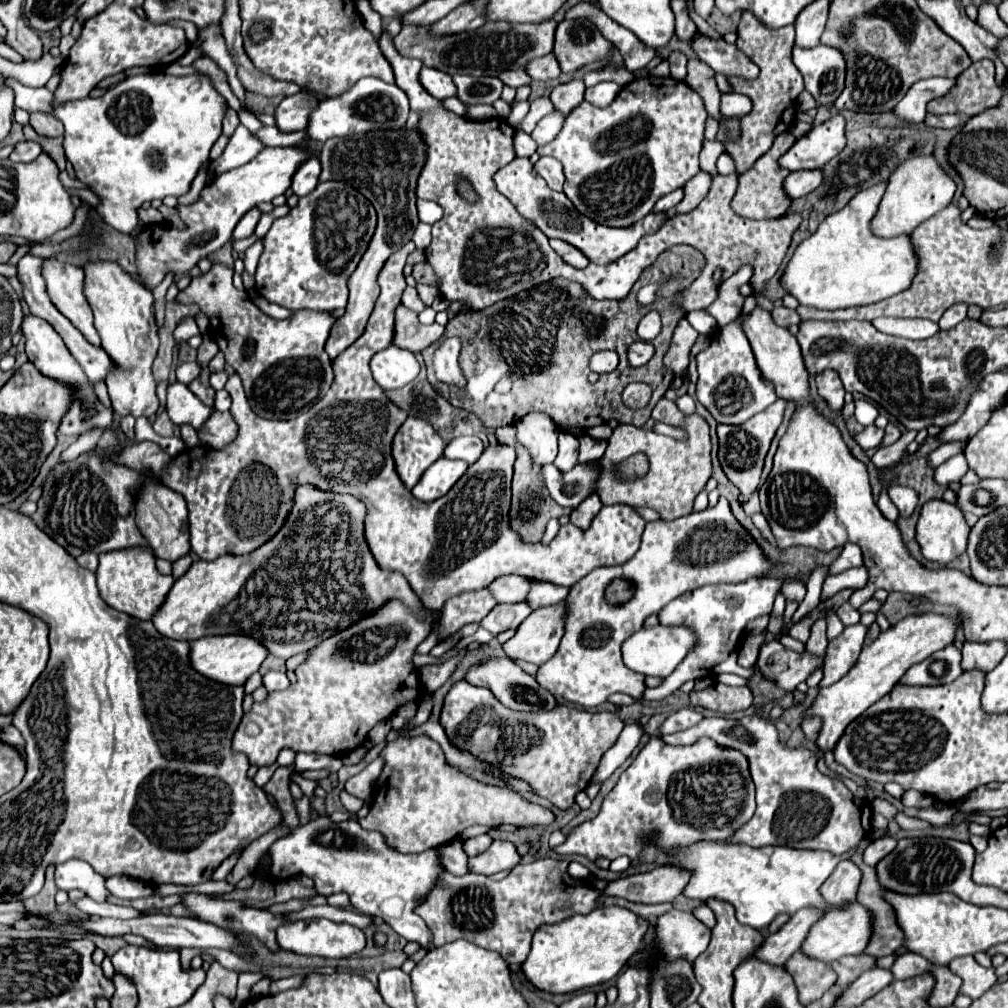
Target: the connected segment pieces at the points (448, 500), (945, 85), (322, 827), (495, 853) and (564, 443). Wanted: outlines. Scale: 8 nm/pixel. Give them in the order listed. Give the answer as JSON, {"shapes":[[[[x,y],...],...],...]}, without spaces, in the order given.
{"shapes":[[[[414,242],[404,244],[398,252],[394,252],[384,264],[378,284],[382,288],[374,314],[368,320],[364,334],[346,348],[334,362],[334,384],[328,394],[320,400],[320,414],[314,418],[300,416],[290,422],[272,422],[258,418],[244,396],[242,380],[238,374],[232,374],[226,382],[226,390],[232,398],[230,412],[238,422],[238,438],[224,450],[206,450],[194,448],[186,450],[174,458],[168,466],[166,486],[184,496],[188,504],[188,520],[190,520],[190,544],[202,560],[216,560],[224,554],[248,554],[256,550],[260,544],[270,540],[286,520],[288,510],[294,502],[296,484],[314,484],[320,490],[354,494],[360,498],[366,508],[366,540],[382,568],[398,570],[406,576],[412,590],[422,598],[422,602],[430,610],[440,610],[442,604],[462,592],[480,590],[490,586],[496,578],[504,574],[518,574],[528,580],[552,582],[558,586],[574,586],[580,578],[590,574],[590,570],[600,566],[616,566],[628,562],[640,548],[640,536],[644,532],[646,520],[634,508],[600,508],[594,516],[590,528],[580,530],[578,526],[568,523],[560,527],[558,536],[550,544],[534,542],[526,544],[520,534],[510,528],[510,490],[508,484],[512,480],[512,466],[516,454],[510,446],[498,444],[488,446],[484,454],[468,466],[464,476],[450,488],[450,492],[434,502],[420,502],[412,496],[412,492],[402,484],[396,474],[394,460],[390,454],[392,438],[406,420],[406,412],[398,410],[394,402],[390,402],[384,390],[374,382],[370,372],[370,358],[388,348],[394,338],[394,310],[400,304],[402,292],[406,288],[404,282],[404,266],[408,254],[414,250]]],[[[928,78],[928,80],[918,80],[908,94],[898,102],[894,112],[908,120],[908,122],[922,122],[926,118],[926,104],[932,102],[934,98],[946,96],[954,88],[956,80],[950,78]]],[[[322,814],[316,820],[298,826],[288,836],[276,840],[258,860],[258,866],[266,868],[268,877],[273,881],[306,874],[314,880],[314,888],[322,896],[346,892],[358,912],[380,916],[398,936],[408,942],[418,942],[420,948],[428,950],[430,930],[426,930],[424,920],[414,914],[414,906],[422,902],[430,886],[438,880],[438,874],[444,872],[438,864],[436,850],[400,854],[388,848],[382,834],[364,830],[356,820],[332,822],[330,816]]],[[[494,840],[488,850],[484,850],[478,856],[470,856],[470,872],[474,874],[496,874],[500,870],[514,868],[520,862],[520,854],[516,852],[516,846],[510,842]]],[[[560,432],[560,438],[558,438],[558,456],[556,456],[554,464],[562,472],[568,472],[568,470],[572,470],[572,466],[576,462],[578,462],[578,438],[568,434],[568,432]]]]}

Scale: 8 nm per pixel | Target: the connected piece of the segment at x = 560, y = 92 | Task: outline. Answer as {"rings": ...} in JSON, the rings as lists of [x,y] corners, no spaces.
{"rings":[[[572,80],[566,84],[558,84],[550,92],[550,100],[558,110],[562,110],[565,116],[568,116],[580,102],[584,100],[584,82],[582,80]]]}

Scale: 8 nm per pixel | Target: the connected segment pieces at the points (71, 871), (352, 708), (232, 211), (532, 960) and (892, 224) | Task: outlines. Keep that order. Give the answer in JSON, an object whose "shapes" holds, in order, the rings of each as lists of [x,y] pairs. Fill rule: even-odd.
{"shapes":[[[[66,860],[54,870],[54,882],[58,890],[78,888],[96,902],[102,902],[106,900],[106,896],[110,896],[104,886],[104,880],[106,878],[94,872],[94,868],[84,860]]],[[[392,600],[382,606],[382,610],[374,610],[374,614],[368,614],[366,618],[354,622],[354,626],[348,626],[346,630],[330,636],[326,642],[320,642],[316,648],[312,648],[310,656],[296,668],[298,680],[294,686],[288,686],[282,692],[268,692],[266,700],[254,702],[250,712],[244,712],[242,722],[232,738],[232,750],[246,754],[250,766],[260,768],[274,764],[282,748],[290,748],[294,752],[344,756],[354,748],[362,746],[368,732],[380,720],[390,718],[402,706],[418,702],[422,698],[422,682],[412,658],[418,644],[432,632],[432,624],[434,616],[416,614],[406,604]],[[248,722],[256,722],[260,726],[260,734],[248,736],[244,732]]],[[[304,144],[284,148],[264,148],[248,164],[216,176],[214,182],[202,190],[200,200],[196,204],[178,206],[178,214],[188,226],[186,230],[176,230],[164,224],[148,226],[138,236],[136,244],[138,272],[144,278],[144,282],[150,288],[154,288],[164,280],[166,272],[174,274],[190,272],[200,258],[222,248],[232,238],[232,230],[238,224],[238,220],[256,204],[270,202],[272,198],[284,194],[290,188],[292,176],[308,158],[312,158],[312,152]]],[[[600,906],[594,908],[590,914],[576,914],[556,926],[542,926],[532,940],[532,950],[526,958],[526,962],[522,964],[522,970],[526,974],[526,978],[538,986],[540,990],[552,992],[552,994],[566,994],[566,992],[574,992],[574,990],[582,990],[582,988],[590,988],[602,982],[612,980],[626,964],[632,956],[636,956],[638,952],[642,952],[646,948],[646,932],[648,932],[648,920],[646,918],[638,918],[632,910],[626,910],[622,906]]],[[[912,156],[902,162],[890,176],[886,194],[880,202],[880,210],[872,220],[874,234],[882,238],[892,238],[896,234],[912,234],[916,226],[944,210],[956,192],[956,182],[946,174],[946,170],[936,162],[934,156]]]]}

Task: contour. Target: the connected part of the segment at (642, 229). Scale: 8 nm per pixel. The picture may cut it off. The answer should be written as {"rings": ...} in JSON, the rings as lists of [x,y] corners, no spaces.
{"rings":[[[516,158],[510,162],[510,166],[504,166],[496,172],[494,176],[498,190],[512,200],[512,204],[516,206],[516,210],[534,226],[538,226],[550,240],[550,246],[554,248],[554,252],[568,264],[572,264],[574,268],[586,268],[590,264],[590,260],[594,264],[610,264],[614,260],[618,260],[620,256],[624,256],[626,252],[630,252],[644,234],[658,230],[664,222],[666,222],[666,214],[664,212],[652,212],[646,218],[642,218],[642,222],[634,224],[634,226],[626,226],[626,228],[608,228],[602,224],[592,222],[590,218],[582,216],[574,204],[566,198],[564,192],[554,192],[552,188],[548,188],[548,184],[544,182],[544,178],[538,176],[538,172],[534,170],[532,162],[528,158]]]}

